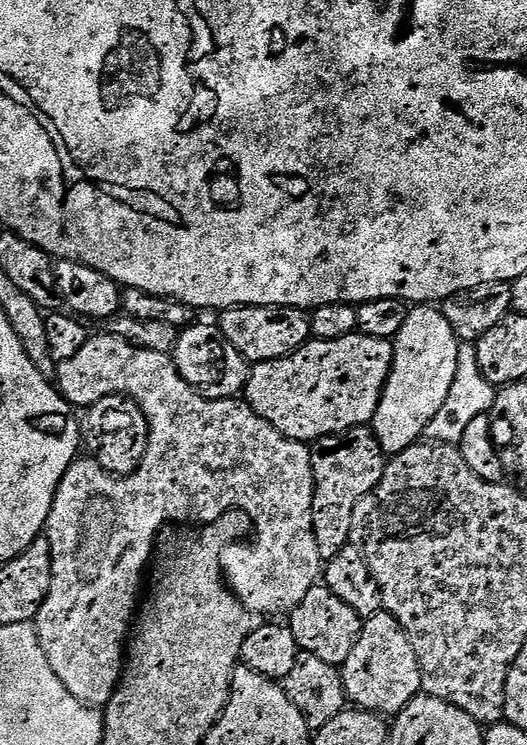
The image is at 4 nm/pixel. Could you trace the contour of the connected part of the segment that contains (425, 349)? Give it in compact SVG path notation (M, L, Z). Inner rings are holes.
M416 306L409 311L392 345L392 373L384 387L370 425L385 454L406 450L424 436L426 426L442 410L454 374L458 374L458 350L462 341L436 306Z

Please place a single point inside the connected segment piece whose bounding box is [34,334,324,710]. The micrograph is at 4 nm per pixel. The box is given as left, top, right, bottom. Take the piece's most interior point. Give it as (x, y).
(205, 457)

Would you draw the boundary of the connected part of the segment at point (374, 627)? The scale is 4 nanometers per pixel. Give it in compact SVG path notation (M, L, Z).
M383 610L367 617L361 623L354 650L350 650L350 658L346 658L346 662L340 668L340 676L344 679L344 689L349 701L357 709L375 712L385 718L395 717L413 698L421 695L424 687L424 675L414 654L414 646L410 646L410 638L404 633L403 626L389 612Z

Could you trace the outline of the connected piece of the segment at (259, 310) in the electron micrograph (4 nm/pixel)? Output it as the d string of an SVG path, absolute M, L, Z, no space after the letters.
M248 304L244 308L225 308L219 316L220 333L228 339L230 346L234 346L234 350L238 350L238 354L244 356L249 365L286 358L313 339L312 321L309 313L303 308L275 308Z

